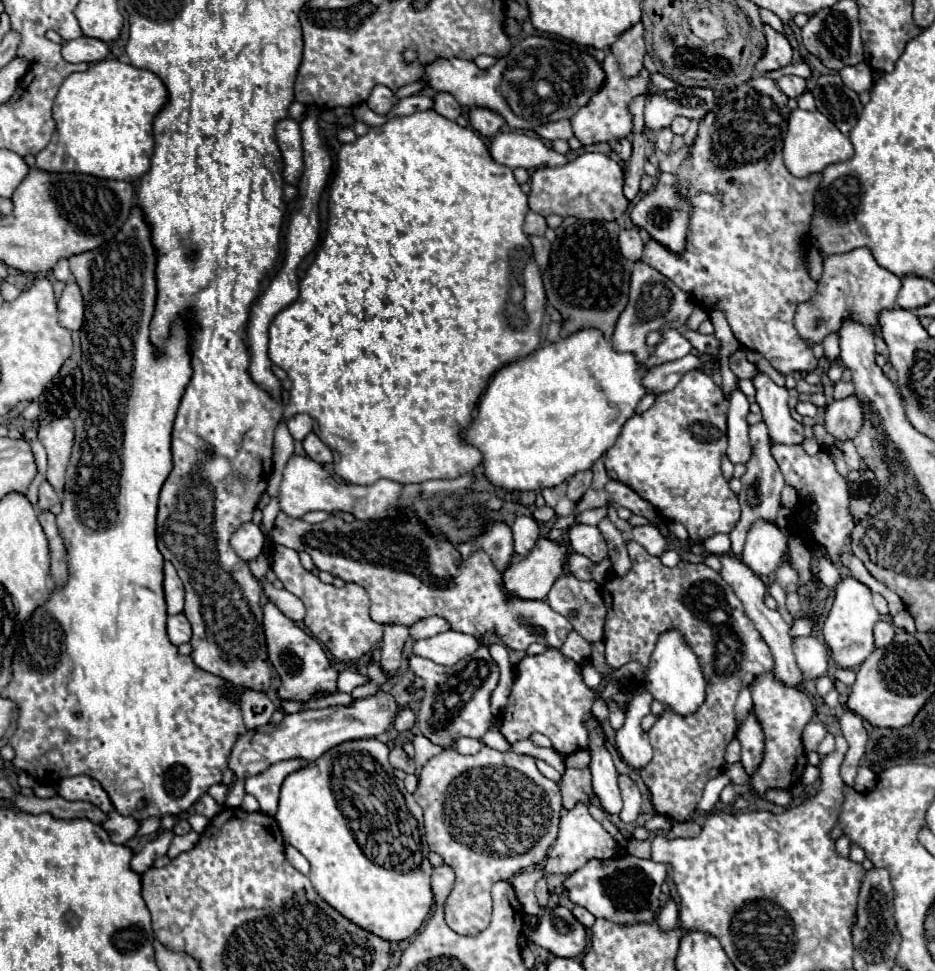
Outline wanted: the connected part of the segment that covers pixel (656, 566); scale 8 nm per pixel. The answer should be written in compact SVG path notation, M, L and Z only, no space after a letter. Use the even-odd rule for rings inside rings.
M636 541L626 543L632 567L624 577L610 577L602 587L602 597L606 605L606 625L604 625L604 659L618 671L630 661L638 661L644 671L650 661L650 655L656 647L658 637L664 631L680 631L684 641L696 653L704 679L706 679L706 701L702 707L688 717L674 715L670 709L664 709L662 717L654 723L648 731L650 743L654 747L654 757L648 767L642 769L642 779L652 793L652 803L656 813L672 817L674 821L688 821L690 815L696 811L696 805L702 797L704 785L718 777L724 771L724 751L726 745L736 737L736 721L734 721L734 703L738 693L752 683L758 675L772 671L772 653L770 647L764 643L762 635L756 631L754 623L744 613L744 607L736 593L724 583L710 583L710 567L704 563L678 563L676 567L666 567L658 557L646 553L642 545Z

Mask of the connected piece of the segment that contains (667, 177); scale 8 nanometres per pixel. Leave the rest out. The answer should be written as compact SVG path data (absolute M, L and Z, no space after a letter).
M660 173L654 189L650 193L646 193L632 207L630 217L632 217L632 223L642 227L652 239L660 241L670 251L680 253L684 249L684 241L686 241L686 229L688 229L688 215L690 215L690 211L692 211L690 203L684 197L680 197L680 193L678 193L676 177L672 173Z

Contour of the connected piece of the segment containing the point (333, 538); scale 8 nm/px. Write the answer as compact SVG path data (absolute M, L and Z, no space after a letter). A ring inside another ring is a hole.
M398 507L398 511L400 517L406 517L404 521L398 517L368 521L354 519L352 523L346 523L340 515L330 515L326 521L314 525L302 519L292 519L286 513L278 513L276 527L270 537L274 543L286 545L296 551L306 551L320 571L328 571L332 575L342 577L344 581L362 585L368 591L372 603L370 617L376 623L410 627L418 619L438 615L450 623L450 629L468 633L472 637L488 635L490 631L494 631L500 637L500 641L514 651L526 651L532 643L544 643L550 647L560 647L564 643L564 639L572 631L568 619L556 613L546 601L512 599L512 595L504 591L502 573L496 571L496 567L484 551L474 551L468 559L460 559L460 553L456 547L452 547L452 543L444 543L440 535L428 535L428 531L420 527L416 511L412 511L410 507Z

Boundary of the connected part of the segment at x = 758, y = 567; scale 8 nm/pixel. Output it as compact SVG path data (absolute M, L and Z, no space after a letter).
M758 519L748 531L742 551L742 563L746 563L760 577L764 573L774 573L782 563L786 545L788 537L778 529L776 523Z

